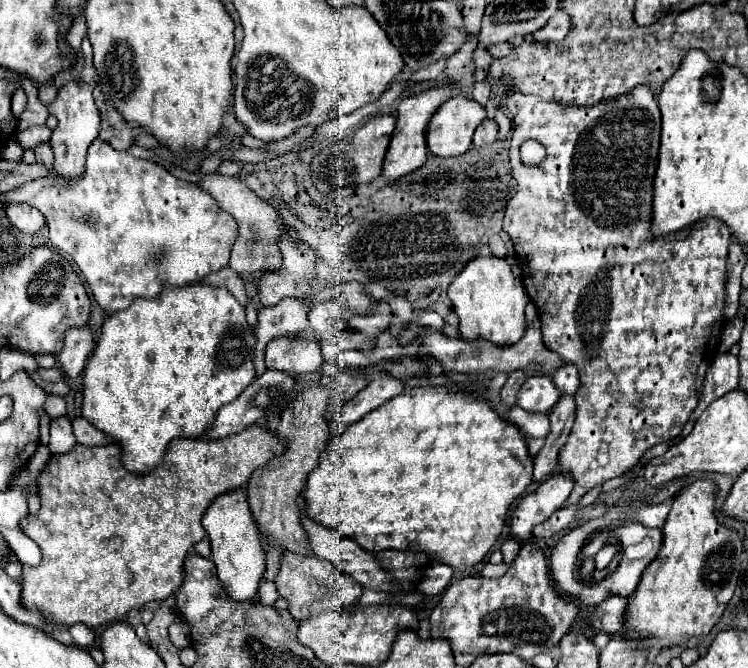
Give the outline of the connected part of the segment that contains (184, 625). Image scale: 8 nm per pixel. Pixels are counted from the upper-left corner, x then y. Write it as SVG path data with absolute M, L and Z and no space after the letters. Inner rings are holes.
M180 614L176 616L176 620L174 620L174 624L170 626L168 634L170 634L170 642L172 642L174 646L178 646L178 648L190 646L190 642L188 642L190 628L188 628L188 622L186 622L186 620L184 620Z

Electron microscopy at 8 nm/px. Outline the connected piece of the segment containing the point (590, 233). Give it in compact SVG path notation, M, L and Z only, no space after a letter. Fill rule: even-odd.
M640 84L632 92L602 100L594 106L562 106L558 102L538 100L538 96L526 96L520 92L508 92L508 112L514 118L512 126L512 144L510 144L510 166L512 166L512 178L516 180L516 194L506 204L506 216L504 216L504 232L514 242L516 260L522 268L522 280L526 286L526 292L530 300L536 304L540 322L542 322L542 338L548 350L556 352L562 360L574 362L580 372L580 386L576 390L576 420L570 430L566 446L558 454L558 466L560 472L574 480L572 496L568 498L568 504L580 502L580 498L592 490L598 484L604 484L610 478L622 476L626 470L630 470L638 458L652 446L672 440L682 432L686 422L690 420L694 408L698 406L706 372L712 364L712 360L718 356L720 348L720 334L726 326L724 320L724 306L726 306L726 258L728 258L728 246L732 242L732 234L728 226L718 218L710 217L698 221L680 232L666 234L666 236L654 236L652 232L652 196L654 196L654 176L658 166L658 150L660 150L660 110L656 104L656 96L646 84ZM534 138L540 144L546 146L546 158L538 166L526 166L520 160L518 148L524 140Z

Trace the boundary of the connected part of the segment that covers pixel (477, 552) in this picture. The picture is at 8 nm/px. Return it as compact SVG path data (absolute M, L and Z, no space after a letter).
M454 382L446 384L426 384L416 388L414 392L404 392L400 396L390 398L376 410L368 412L362 420L350 424L340 436L332 438L326 446L326 450L320 454L320 464L308 474L306 480L306 512L312 520L320 522L326 528L336 530L340 536L346 536L354 542L358 542L360 548L364 550L386 550L386 548L396 548L396 550L408 550L408 544L418 546L420 550L428 552L432 560L444 562L454 566L458 572L466 572L474 564L478 564L494 546L496 538L502 532L504 518L508 508L516 498L524 494L524 490L532 484L532 458L528 454L528 444L518 426L502 420L494 408L488 404L488 400L476 392L464 390Z

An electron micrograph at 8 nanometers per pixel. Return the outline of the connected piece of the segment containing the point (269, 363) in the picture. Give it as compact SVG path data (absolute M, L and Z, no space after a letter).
M282 334L266 346L266 368L270 370L306 374L322 364L324 358L316 338L290 338L290 334Z

